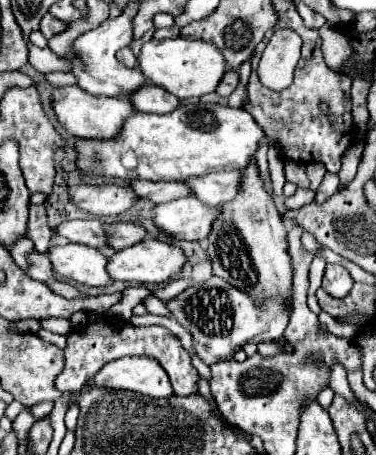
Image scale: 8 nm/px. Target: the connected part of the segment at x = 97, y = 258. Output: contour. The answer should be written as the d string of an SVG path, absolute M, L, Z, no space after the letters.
M84 244L52 246L50 262L56 274L86 286L106 286L112 282L106 270L108 258L100 250Z

